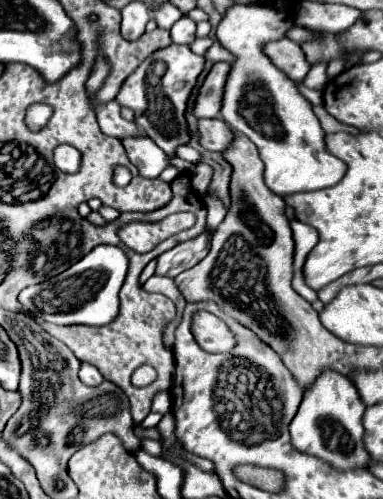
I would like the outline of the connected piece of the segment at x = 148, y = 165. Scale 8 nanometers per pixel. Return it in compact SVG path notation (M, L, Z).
M138 137L138 139L124 139L124 149L128 153L128 159L138 167L142 177L158 177L166 167L174 165L178 173L190 175L194 171L194 165L178 159L178 157L168 157L164 151L150 139L150 137Z

